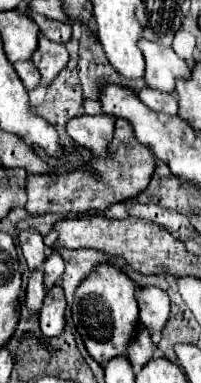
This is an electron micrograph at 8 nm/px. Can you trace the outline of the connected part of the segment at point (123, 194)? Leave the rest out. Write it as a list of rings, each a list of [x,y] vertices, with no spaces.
[[[124,118],[116,120],[116,134],[110,144],[110,158],[92,158],[98,176],[86,172],[70,172],[64,176],[54,174],[28,174],[26,178],[26,206],[28,214],[84,214],[90,210],[106,210],[110,204],[128,200],[140,194],[156,170],[154,154],[134,138],[134,128]]]

